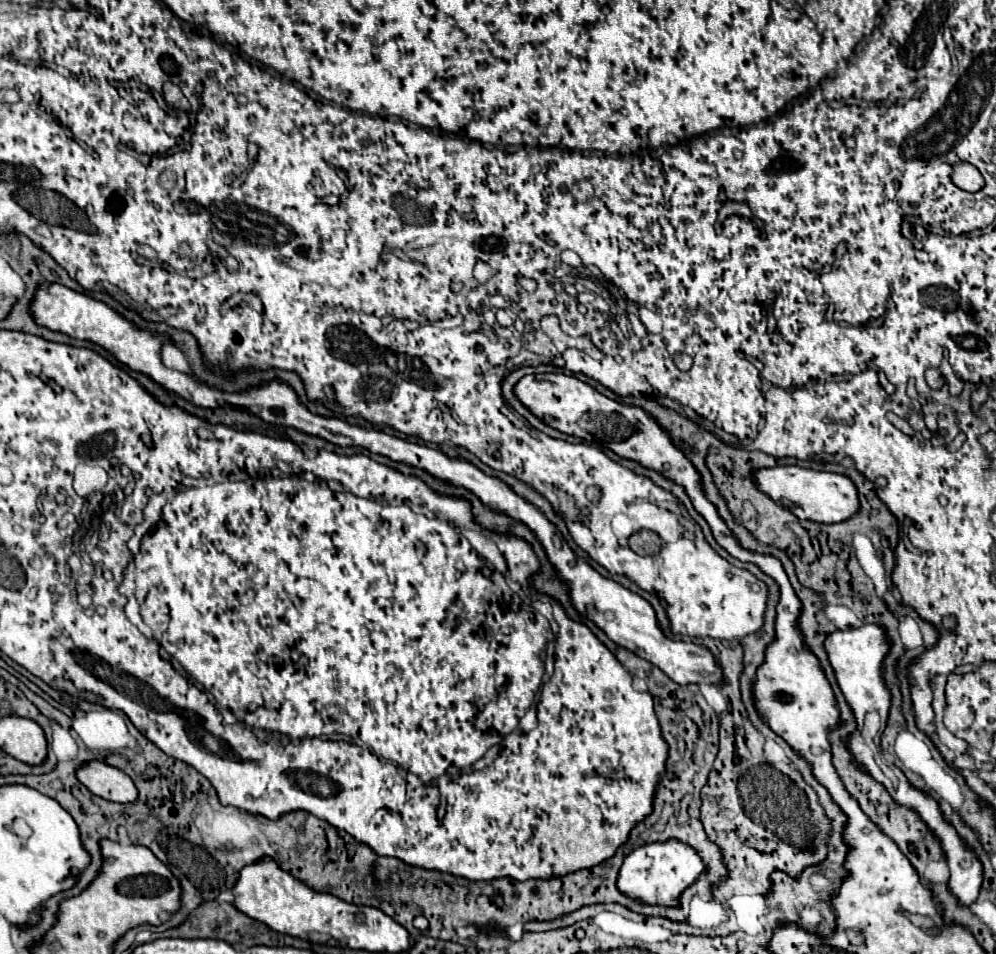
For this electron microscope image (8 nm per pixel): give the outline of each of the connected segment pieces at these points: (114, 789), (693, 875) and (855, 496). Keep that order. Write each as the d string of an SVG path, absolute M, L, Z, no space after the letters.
M93 760L83 768L79 768L77 776L79 776L79 782L87 786L95 796L109 802L129 804L129 802L135 802L139 796L133 780L127 774L99 760Z
M675 838L665 842L653 842L635 848L625 860L619 870L617 888L631 900L641 904L657 904L657 906L679 906L681 894L697 882L697 878L707 872L707 864L697 854L697 850L685 842Z
M799 466L765 468L765 470L755 470L753 474L759 490L769 494L777 504L789 508L801 520L839 524L853 518L859 512L859 492L855 484L843 474L817 472L809 468L799 468Z

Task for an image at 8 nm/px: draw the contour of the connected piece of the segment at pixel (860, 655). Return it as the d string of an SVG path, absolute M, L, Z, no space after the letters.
M863 624L859 628L849 630L837 630L831 634L831 640L827 640L827 654L831 660L831 666L835 668L837 682L849 702L853 706L853 712L857 716L857 722L863 724L865 714L871 710L877 710L881 714L881 732L887 726L889 708L891 708L891 690L885 684L883 678L883 660L887 658L891 650L891 642L887 638L887 630L879 624Z

